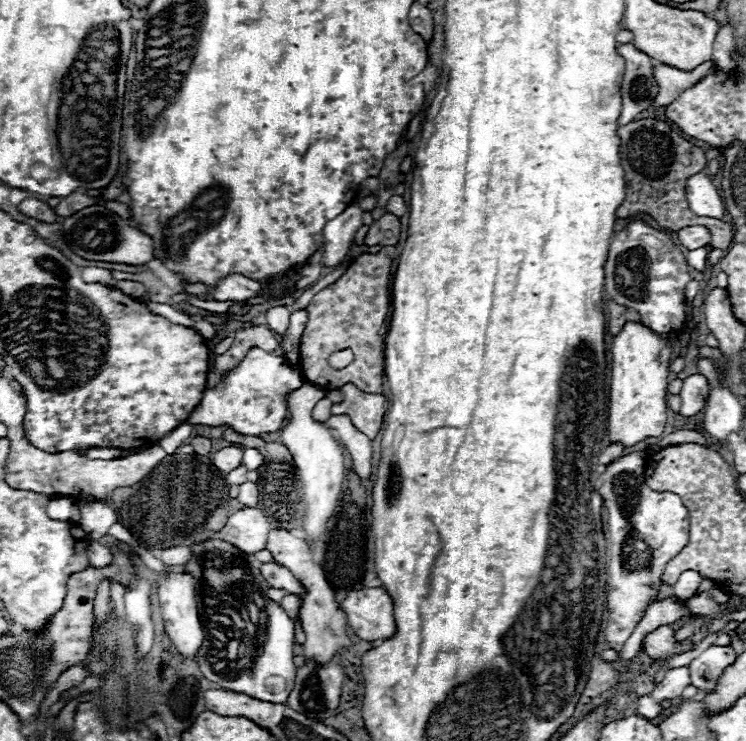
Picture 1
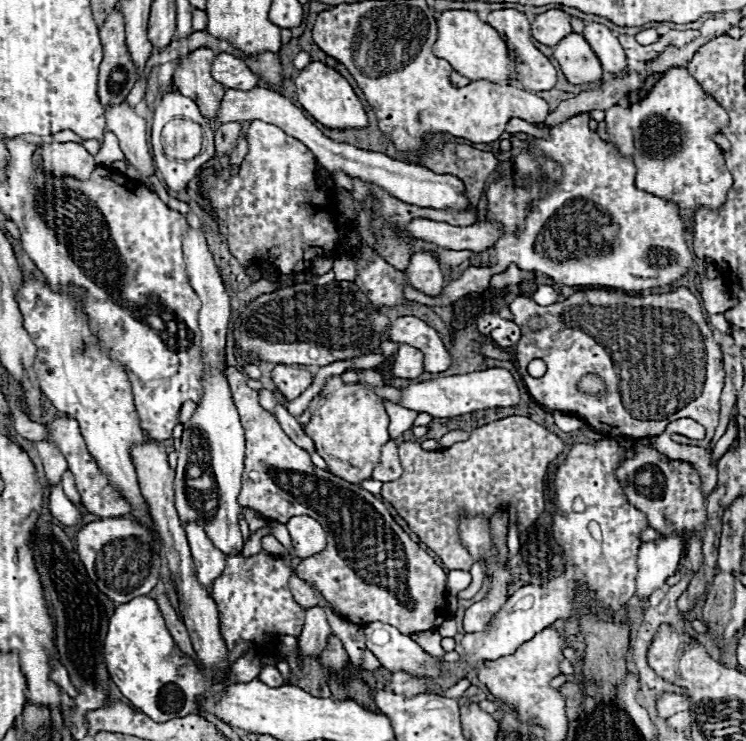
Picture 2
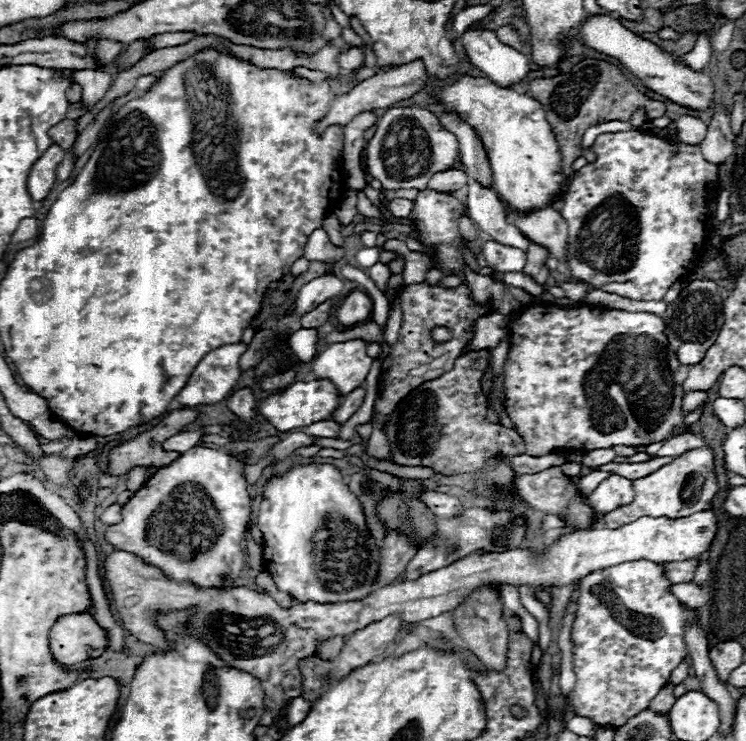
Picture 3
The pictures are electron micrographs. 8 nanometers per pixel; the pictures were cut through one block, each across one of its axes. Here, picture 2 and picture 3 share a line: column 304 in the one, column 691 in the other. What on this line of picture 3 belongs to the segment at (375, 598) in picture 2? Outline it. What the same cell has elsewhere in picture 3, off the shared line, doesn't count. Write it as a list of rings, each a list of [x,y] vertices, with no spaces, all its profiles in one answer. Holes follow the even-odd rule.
[[[694,448],[690,452],[680,454],[674,458],[674,462],[662,466],[654,474],[648,474],[644,478],[634,480],[634,502],[620,506],[606,514],[606,528],[622,528],[622,524],[630,524],[642,516],[654,516],[654,518],[686,518],[694,512],[710,510],[712,498],[716,494],[716,488],[710,484],[712,468],[712,450],[710,448]],[[690,558],[690,560],[682,560],[682,562],[666,562],[664,570],[666,570],[666,578],[672,584],[682,584],[682,582],[692,582],[694,574],[698,568],[698,560]]]

